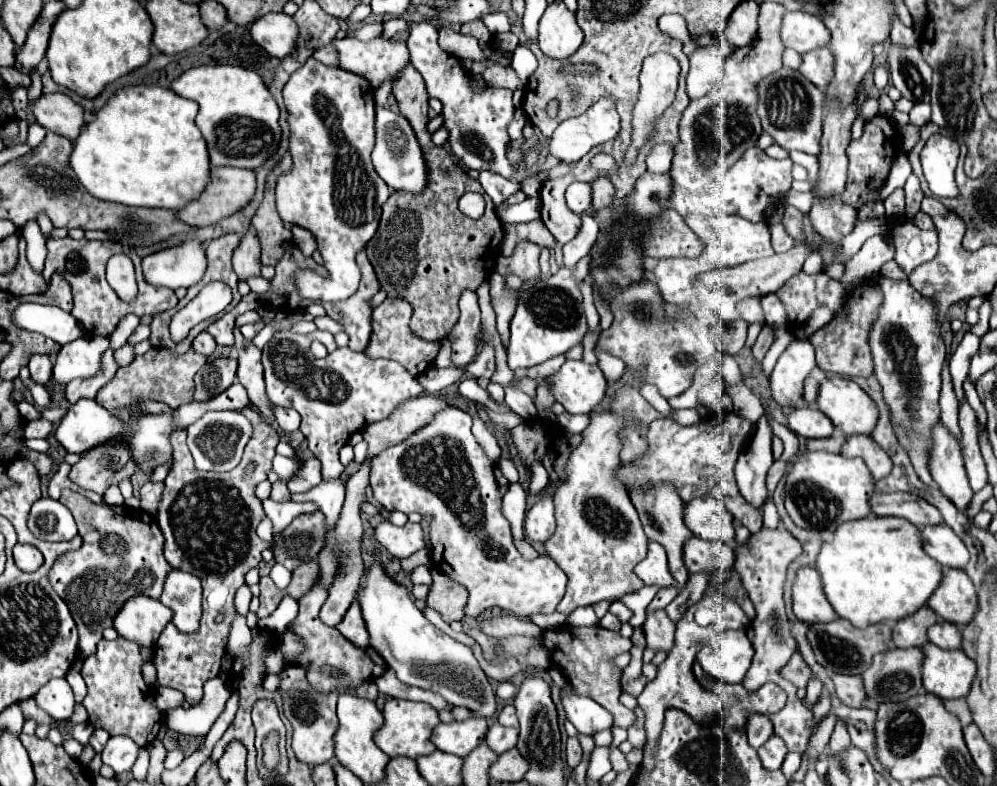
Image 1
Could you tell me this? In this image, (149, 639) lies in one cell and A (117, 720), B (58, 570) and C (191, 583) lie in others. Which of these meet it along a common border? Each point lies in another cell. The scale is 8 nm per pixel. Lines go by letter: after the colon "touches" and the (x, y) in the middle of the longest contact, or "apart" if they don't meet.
A: touches (129, 639)
B: touches (130, 598)
C: touches (169, 608)

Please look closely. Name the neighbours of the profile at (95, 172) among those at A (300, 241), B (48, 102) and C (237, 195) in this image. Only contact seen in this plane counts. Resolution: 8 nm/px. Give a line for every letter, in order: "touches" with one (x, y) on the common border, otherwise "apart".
A: apart
B: touches (80, 132)
C: touches (200, 194)

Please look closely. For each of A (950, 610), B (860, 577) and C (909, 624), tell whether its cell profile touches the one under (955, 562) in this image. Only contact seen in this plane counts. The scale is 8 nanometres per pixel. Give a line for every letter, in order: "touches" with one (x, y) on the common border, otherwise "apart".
A: touches (954, 568)
B: touches (927, 553)
C: apart

